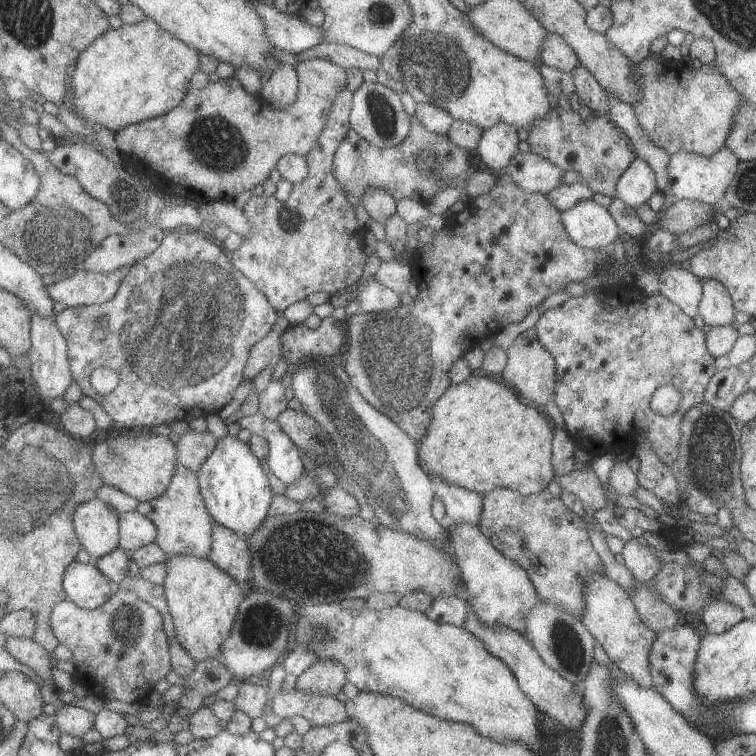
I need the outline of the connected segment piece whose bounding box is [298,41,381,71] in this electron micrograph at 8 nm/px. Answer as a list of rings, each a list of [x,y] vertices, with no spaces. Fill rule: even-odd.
[[[324,41],[321,45],[298,54],[300,60],[328,59],[344,68],[359,68],[360,70],[375,70],[381,68],[381,58],[368,54],[355,46],[339,42]]]

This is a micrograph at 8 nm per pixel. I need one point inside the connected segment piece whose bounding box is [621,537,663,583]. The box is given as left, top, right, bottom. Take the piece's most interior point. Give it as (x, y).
(638, 559)

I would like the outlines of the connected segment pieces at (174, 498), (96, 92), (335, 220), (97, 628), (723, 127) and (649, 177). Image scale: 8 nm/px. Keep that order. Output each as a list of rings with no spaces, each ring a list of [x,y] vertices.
[[[180,464],[168,492],[163,497],[141,502],[139,511],[148,515],[148,518],[151,518],[159,526],[160,534],[157,543],[168,554],[190,554],[203,559],[211,558],[217,520],[204,498],[199,474],[191,468]]]
[[[148,17],[137,25],[110,29],[82,53],[73,72],[75,110],[97,132],[107,128],[115,134],[129,126],[172,112],[192,89],[192,78],[201,70],[203,56]]]
[[[350,87],[340,93],[339,100],[331,114],[327,129],[321,135],[315,149],[307,156],[311,173],[303,182],[295,184],[292,196],[287,202],[272,196],[253,195],[244,207],[253,222],[253,235],[244,239],[244,244],[233,254],[235,265],[248,278],[263,290],[272,304],[281,312],[292,305],[305,301],[314,292],[326,291],[330,296],[336,295],[360,282],[364,260],[368,258],[362,248],[362,228],[355,206],[351,203],[347,190],[338,178],[336,159],[340,146],[353,129],[351,116],[355,109],[355,91]]]
[[[118,590],[104,606],[96,610],[85,609],[69,598],[55,606],[52,624],[61,644],[75,654],[78,678],[87,683],[93,694],[103,700],[115,698],[123,702],[145,703],[156,684],[174,670],[172,645],[164,626],[164,614],[135,591]]]
[[[651,54],[637,64],[635,73],[641,80],[643,93],[632,108],[654,145],[672,155],[682,151],[705,157],[725,146],[734,113],[743,98],[714,64],[703,64],[694,70],[683,60],[668,61]]]
[[[638,157],[630,163],[616,186],[616,197],[633,209],[648,203],[652,194],[658,191],[652,167]]]

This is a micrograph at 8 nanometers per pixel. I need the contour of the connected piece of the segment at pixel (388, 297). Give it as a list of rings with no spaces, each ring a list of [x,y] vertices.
[[[375,278],[366,282],[364,291],[358,295],[358,300],[362,313],[381,313],[402,306],[399,294]]]

